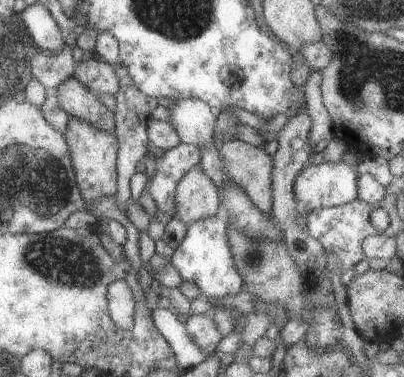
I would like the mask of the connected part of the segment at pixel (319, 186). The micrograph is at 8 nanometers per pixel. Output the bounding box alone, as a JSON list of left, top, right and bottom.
[292,157,366,213]

